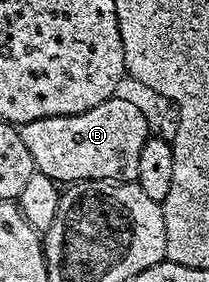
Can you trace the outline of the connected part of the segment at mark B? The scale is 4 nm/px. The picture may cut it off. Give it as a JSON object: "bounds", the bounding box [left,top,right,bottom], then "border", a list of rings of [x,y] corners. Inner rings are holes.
{"bounds":[20,97,151,185],"border":[[[114,97],[103,101],[103,105],[95,105],[95,109],[87,113],[67,117],[43,117],[39,121],[20,124],[23,145],[27,145],[27,153],[31,153],[34,168],[54,179],[59,185],[81,183],[84,179],[136,180],[139,153],[143,153],[143,145],[151,137],[151,119],[149,121],[141,112],[139,104],[121,98]]]}

